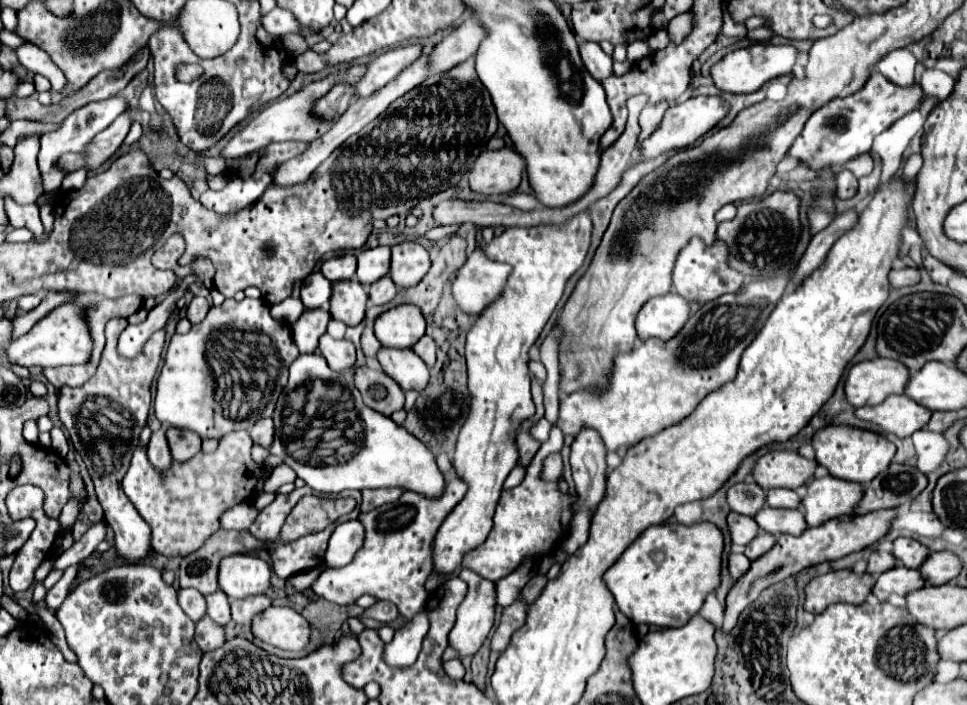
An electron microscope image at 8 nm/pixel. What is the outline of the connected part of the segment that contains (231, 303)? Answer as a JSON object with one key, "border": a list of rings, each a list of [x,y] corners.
{"border":[[[226,299],[222,305],[214,305],[206,319],[192,325],[186,335],[172,335],[156,383],[154,413],[162,425],[192,429],[200,437],[220,439],[230,431],[250,429],[258,419],[272,417],[276,399],[288,381],[288,367],[298,355],[290,325],[274,319],[270,315],[270,305],[264,299]]]}

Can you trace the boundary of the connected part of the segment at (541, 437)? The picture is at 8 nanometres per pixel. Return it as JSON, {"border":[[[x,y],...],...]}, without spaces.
{"border":[[[542,417],[538,423],[534,423],[534,425],[530,427],[530,435],[532,435],[536,441],[544,443],[544,441],[548,439],[548,435],[550,435],[550,429],[552,429],[552,423],[550,423],[546,417]]]}

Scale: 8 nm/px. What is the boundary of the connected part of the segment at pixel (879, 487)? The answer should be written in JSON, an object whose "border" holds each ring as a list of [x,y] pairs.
{"border":[[[892,463],[872,483],[864,487],[864,495],[854,507],[854,515],[866,515],[878,509],[894,509],[904,503],[912,503],[924,489],[926,475],[916,467]]]}

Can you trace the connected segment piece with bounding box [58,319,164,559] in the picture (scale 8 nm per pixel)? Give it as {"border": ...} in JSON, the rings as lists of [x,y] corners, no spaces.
{"border":[[[112,319],[106,325],[106,347],[102,353],[102,361],[98,365],[96,375],[86,381],[82,387],[66,387],[60,391],[58,415],[64,427],[70,433],[74,449],[86,463],[90,477],[96,487],[98,501],[104,509],[104,521],[112,527],[116,537],[116,555],[128,559],[142,559],[150,551],[148,541],[148,523],[134,509],[130,499],[120,489],[122,477],[130,465],[130,457],[136,449],[136,441],[140,429],[146,425],[148,409],[150,409],[150,385],[156,375],[160,353],[164,347],[164,331],[156,331],[148,345],[144,345],[144,353],[132,361],[124,361],[116,353],[116,341],[126,327],[126,319]]]}

